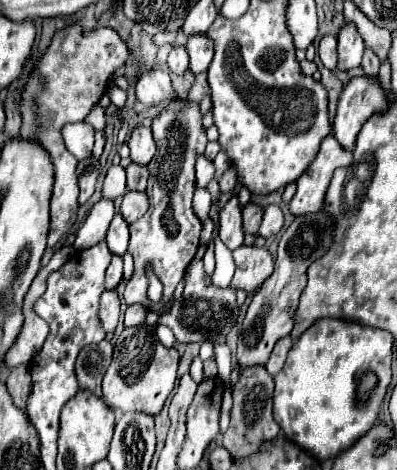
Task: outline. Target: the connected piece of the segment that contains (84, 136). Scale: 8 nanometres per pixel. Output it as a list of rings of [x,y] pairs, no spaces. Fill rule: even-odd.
[[[85,121],[68,123],[62,128],[62,138],[66,144],[66,150],[76,160],[84,160],[92,154],[94,144],[94,128]]]

